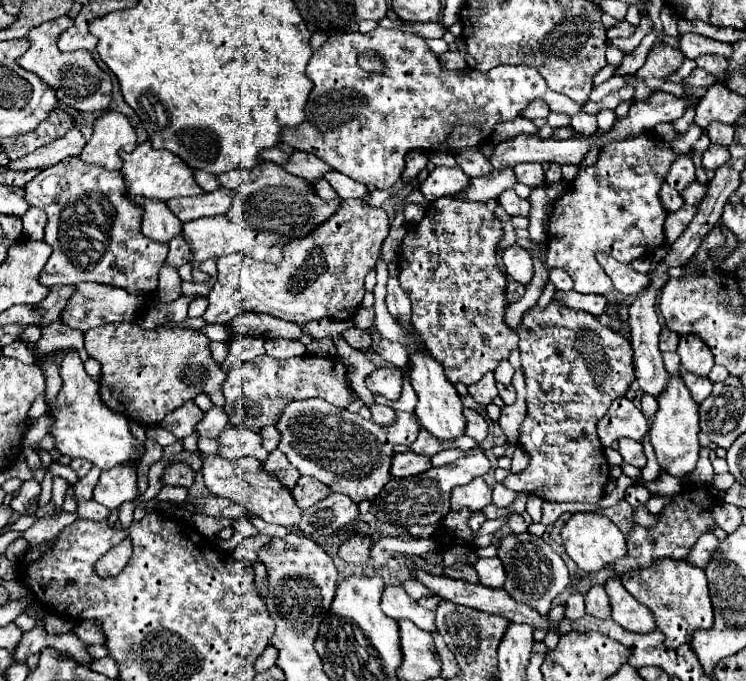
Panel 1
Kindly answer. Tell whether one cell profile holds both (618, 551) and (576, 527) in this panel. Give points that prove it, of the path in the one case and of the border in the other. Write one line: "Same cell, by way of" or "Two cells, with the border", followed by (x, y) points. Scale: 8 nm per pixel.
Same cell, by way of (588, 533)

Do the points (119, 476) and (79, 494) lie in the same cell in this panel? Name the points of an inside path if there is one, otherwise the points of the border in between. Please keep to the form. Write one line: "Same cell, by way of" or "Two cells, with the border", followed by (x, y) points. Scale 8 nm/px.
Two cells, with the border (93, 500), (93, 490), (96, 486), (96, 483), (98, 482), (101, 470)

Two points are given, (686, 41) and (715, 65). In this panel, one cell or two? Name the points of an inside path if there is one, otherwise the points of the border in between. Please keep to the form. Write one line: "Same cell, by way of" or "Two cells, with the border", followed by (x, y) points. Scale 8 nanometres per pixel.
Two cells, with the border (695, 60), (698, 57), (701, 57), (702, 55), (709, 54), (724, 56), (724, 59), (727, 59)

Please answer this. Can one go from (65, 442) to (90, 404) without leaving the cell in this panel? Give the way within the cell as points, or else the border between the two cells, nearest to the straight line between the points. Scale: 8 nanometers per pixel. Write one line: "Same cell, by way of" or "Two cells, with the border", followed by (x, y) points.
Same cell, by way of (76, 423)

